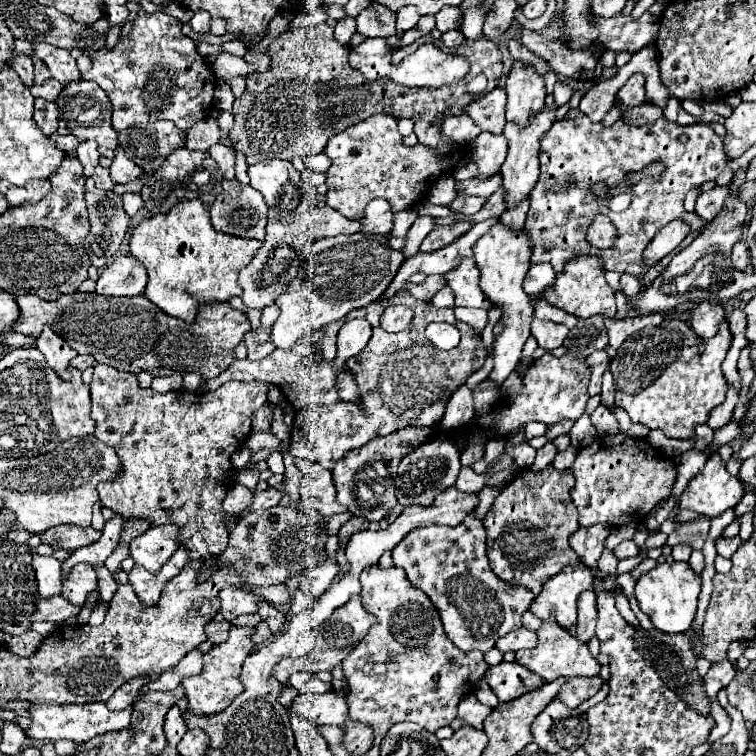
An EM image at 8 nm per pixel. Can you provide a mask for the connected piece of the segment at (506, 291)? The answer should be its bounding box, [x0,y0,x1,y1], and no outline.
[473,222,533,386]

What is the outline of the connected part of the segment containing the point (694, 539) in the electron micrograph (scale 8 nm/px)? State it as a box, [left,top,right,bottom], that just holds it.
[667,518,709,550]

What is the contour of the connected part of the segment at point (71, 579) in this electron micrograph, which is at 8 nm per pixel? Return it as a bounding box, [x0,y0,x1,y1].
[63,564,97,606]

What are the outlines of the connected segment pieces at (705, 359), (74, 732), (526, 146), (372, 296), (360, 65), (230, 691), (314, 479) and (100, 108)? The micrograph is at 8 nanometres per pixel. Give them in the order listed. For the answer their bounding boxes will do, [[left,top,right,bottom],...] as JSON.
[[611,320,731,438],[27,702,131,744],[501,104,557,210],[271,234,403,348],[349,38,391,80],[181,626,253,714],[295,460,347,516],[57,80,119,158]]

